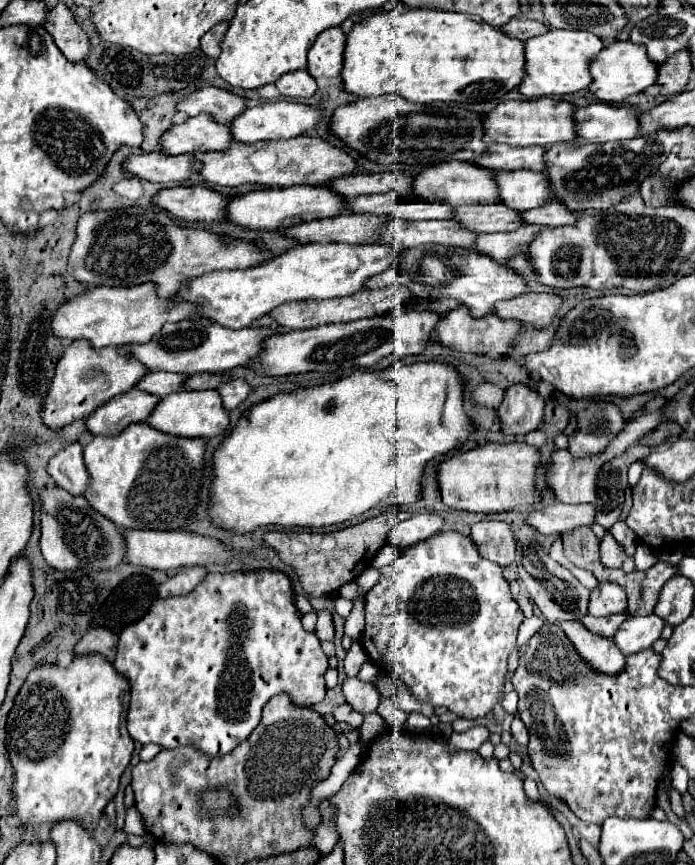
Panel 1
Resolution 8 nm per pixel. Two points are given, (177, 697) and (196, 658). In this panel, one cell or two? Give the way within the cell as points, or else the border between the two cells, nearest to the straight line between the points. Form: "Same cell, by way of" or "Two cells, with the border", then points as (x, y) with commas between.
Same cell, by way of (181, 683), (188, 673)

